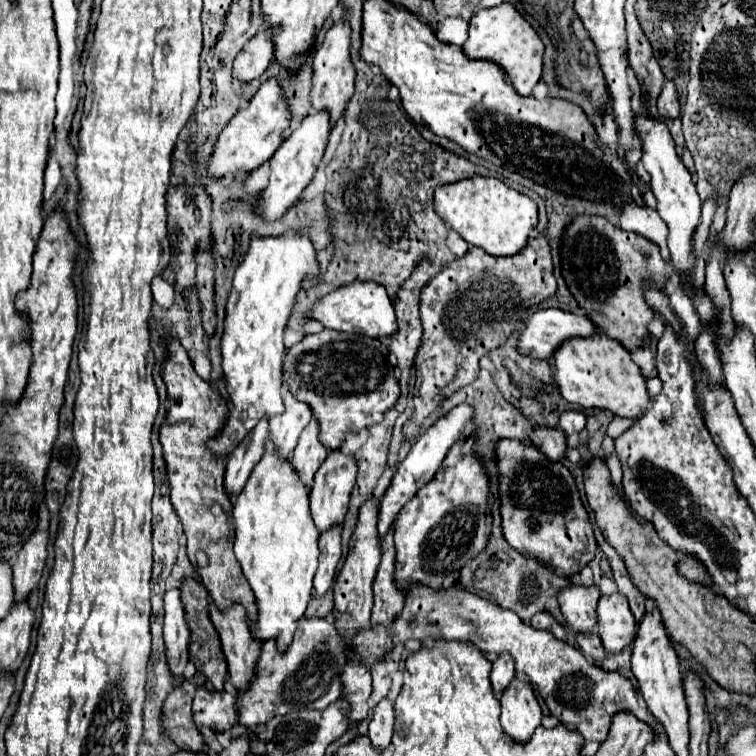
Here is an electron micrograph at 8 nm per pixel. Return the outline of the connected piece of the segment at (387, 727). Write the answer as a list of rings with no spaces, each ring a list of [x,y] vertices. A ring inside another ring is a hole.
[[[382,698],[372,714],[370,726],[368,726],[368,738],[376,744],[376,748],[386,748],[392,738],[392,726],[394,726],[394,710],[392,702],[388,698]]]

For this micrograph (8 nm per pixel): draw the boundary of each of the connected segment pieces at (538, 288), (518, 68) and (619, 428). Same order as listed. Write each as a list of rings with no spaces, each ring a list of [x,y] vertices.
[[[544,234],[528,240],[528,248],[514,256],[492,256],[482,248],[472,246],[466,256],[450,262],[440,274],[436,274],[420,294],[420,320],[424,326],[422,346],[416,356],[416,386],[414,386],[414,414],[404,424],[404,436],[412,438],[414,432],[424,424],[424,420],[442,408],[442,402],[454,394],[458,388],[470,384],[478,376],[478,362],[490,350],[502,346],[510,334],[518,332],[524,320],[534,312],[534,308],[546,298],[554,296],[558,290],[554,278],[552,248]]]
[[[500,4],[494,8],[478,10],[470,18],[470,36],[464,42],[464,54],[468,58],[486,58],[496,60],[504,70],[508,70],[508,76],[516,88],[516,92],[530,96],[532,88],[538,84],[542,76],[542,56],[544,56],[544,44],[538,36],[538,32],[532,28],[532,24],[516,10],[514,4]]]
[[[614,416],[614,420],[612,420],[610,426],[608,426],[608,436],[610,436],[610,438],[618,438],[618,434],[622,434],[628,426],[632,426],[632,420]]]

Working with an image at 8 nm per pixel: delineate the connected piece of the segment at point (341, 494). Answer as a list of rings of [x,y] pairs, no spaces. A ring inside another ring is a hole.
[[[330,450],[324,464],[318,468],[314,476],[314,486],[310,490],[310,508],[312,508],[312,518],[316,520],[316,526],[324,532],[324,528],[330,528],[332,524],[342,524],[344,514],[348,510],[348,496],[356,484],[356,472],[358,464],[354,456],[346,456],[342,450]]]

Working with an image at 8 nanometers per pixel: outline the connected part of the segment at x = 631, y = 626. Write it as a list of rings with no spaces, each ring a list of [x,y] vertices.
[[[622,594],[602,596],[598,602],[598,636],[608,654],[620,654],[634,642],[636,620]]]

